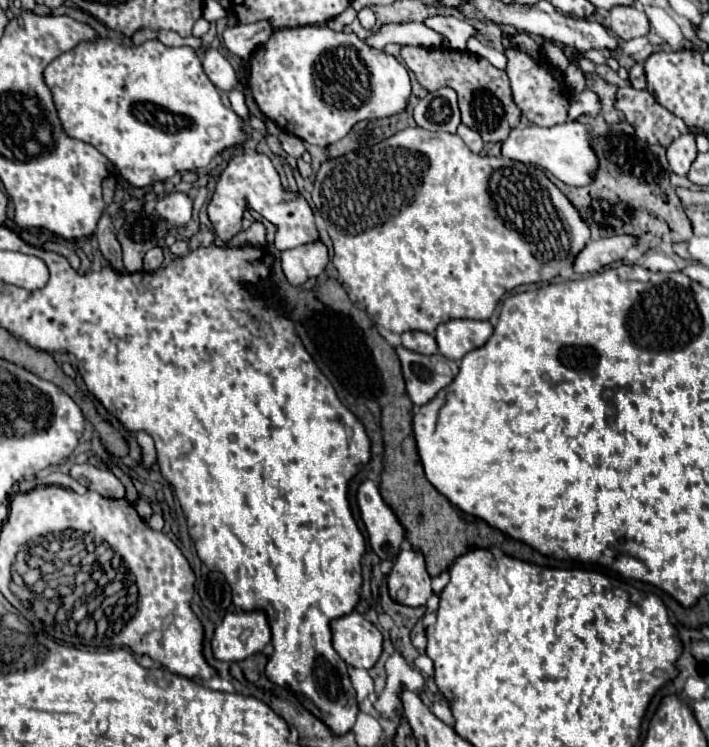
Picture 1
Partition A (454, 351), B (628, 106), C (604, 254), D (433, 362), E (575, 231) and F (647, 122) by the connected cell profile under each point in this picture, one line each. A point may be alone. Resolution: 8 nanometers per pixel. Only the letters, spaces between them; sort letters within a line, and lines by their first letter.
A
B F
C
D
E

